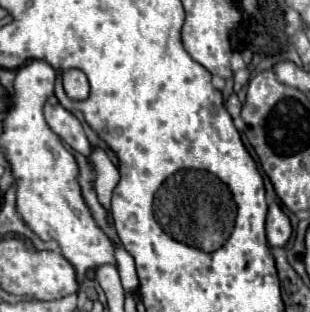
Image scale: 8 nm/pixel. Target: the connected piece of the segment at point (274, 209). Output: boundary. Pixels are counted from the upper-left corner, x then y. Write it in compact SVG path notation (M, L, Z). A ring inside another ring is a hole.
M270 203L270 207L268 207L266 235L268 235L268 243L272 247L284 247L292 235L290 219L284 215L284 211L280 209L278 203Z

